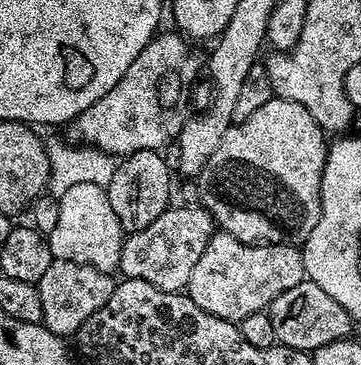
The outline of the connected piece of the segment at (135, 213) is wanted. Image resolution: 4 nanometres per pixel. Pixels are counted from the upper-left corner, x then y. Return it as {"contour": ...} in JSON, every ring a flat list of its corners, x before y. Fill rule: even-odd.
{"contour":[[138,150,134,154,123,157,114,170,114,178,110,178,107,187,110,206,114,206,114,214,118,214,118,222,124,227,125,233,131,234,138,230,146,230,146,226,150,226,154,218,161,216,170,207,171,200,168,199,172,196,173,169,170,164,170,169,168,169,167,162,160,156,163,155,156,150]]}

